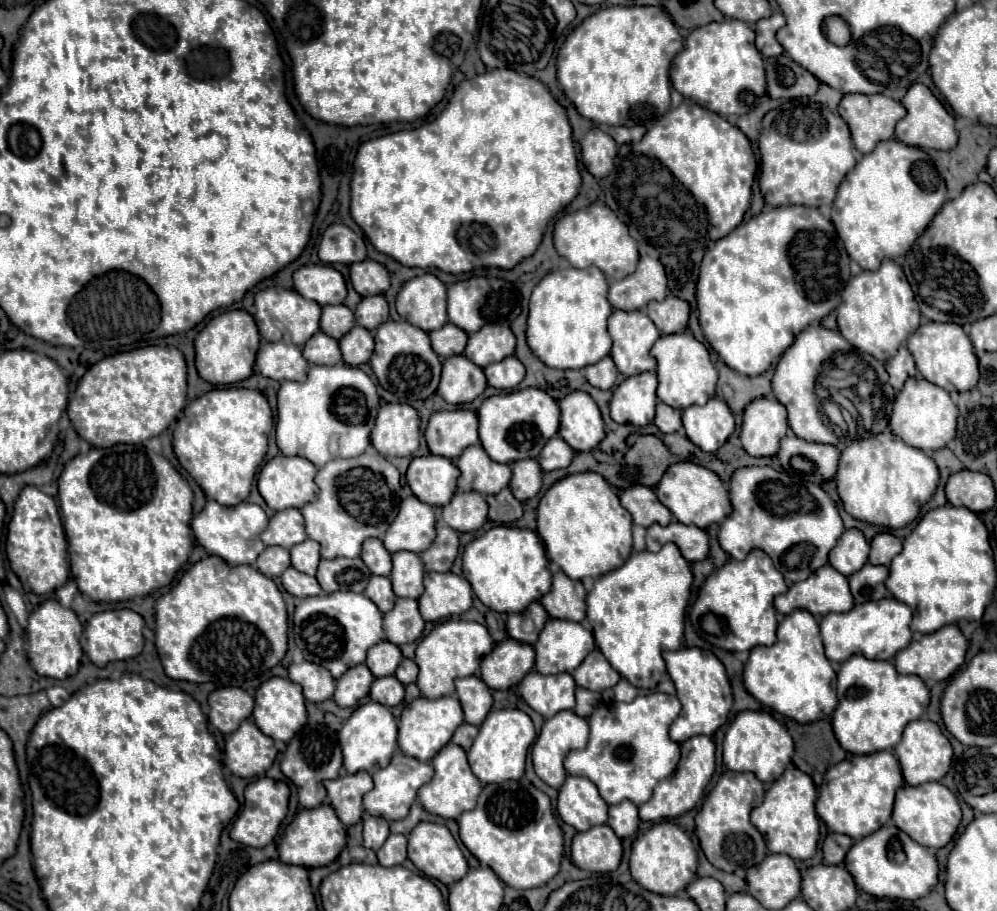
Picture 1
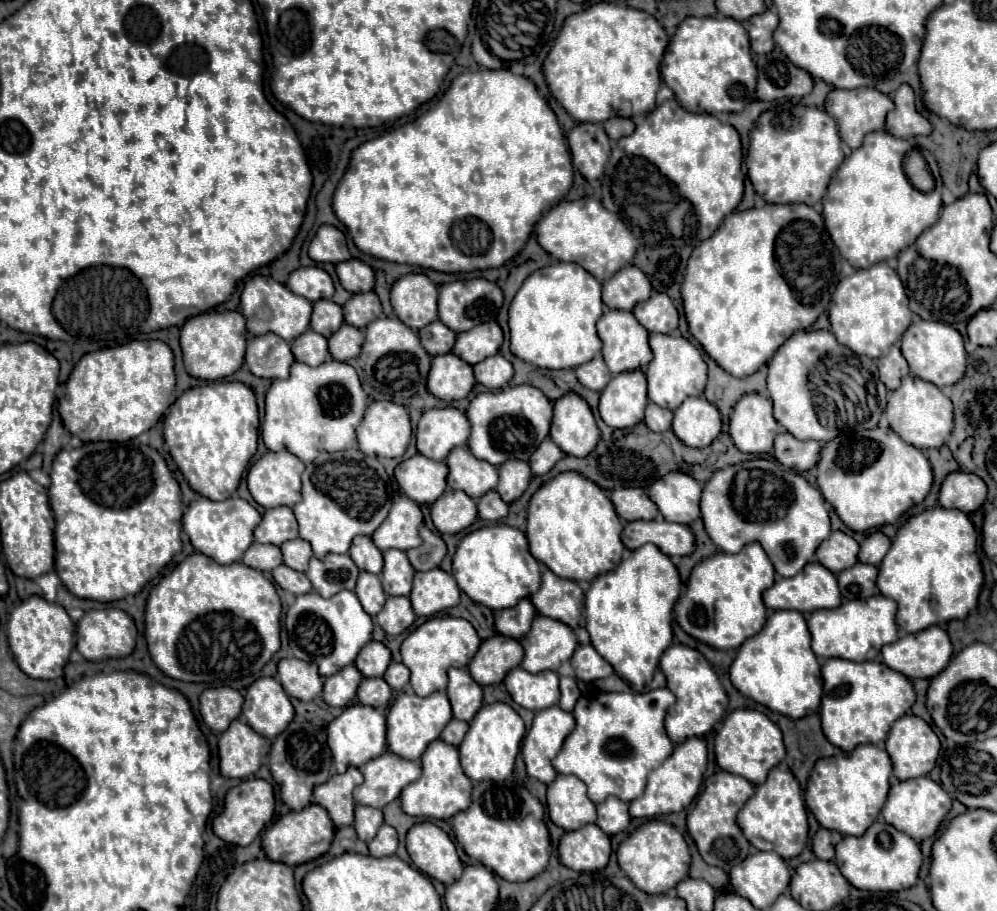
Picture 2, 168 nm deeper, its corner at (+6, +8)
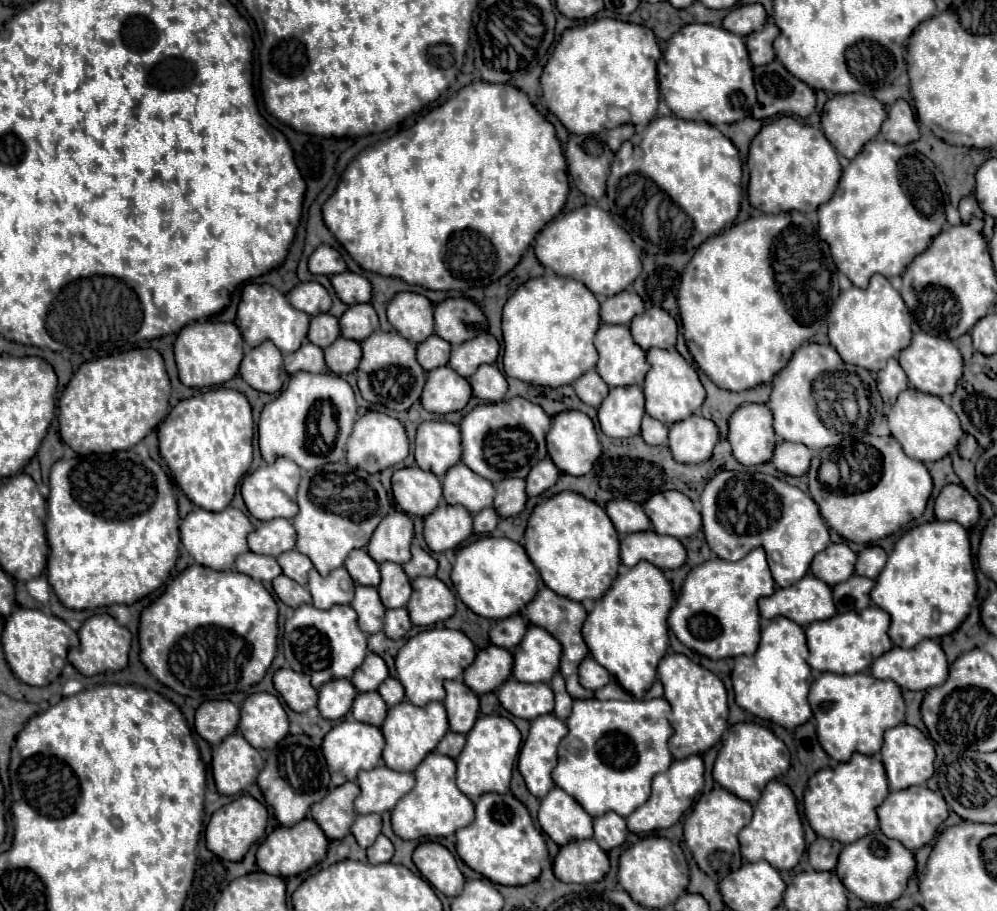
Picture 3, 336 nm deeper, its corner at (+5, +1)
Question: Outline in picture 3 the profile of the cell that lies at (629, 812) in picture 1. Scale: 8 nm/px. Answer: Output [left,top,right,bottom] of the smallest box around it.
[593,811,627,851]

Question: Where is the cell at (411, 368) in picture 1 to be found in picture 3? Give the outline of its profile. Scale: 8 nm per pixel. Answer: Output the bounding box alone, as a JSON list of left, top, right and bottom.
[357,331,427,411]

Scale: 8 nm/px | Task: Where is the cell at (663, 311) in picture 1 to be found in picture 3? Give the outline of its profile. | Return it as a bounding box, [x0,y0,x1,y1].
[629,307,677,351]

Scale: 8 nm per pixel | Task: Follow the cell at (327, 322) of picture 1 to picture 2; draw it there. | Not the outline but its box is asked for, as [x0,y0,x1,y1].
[310,300,344,336]

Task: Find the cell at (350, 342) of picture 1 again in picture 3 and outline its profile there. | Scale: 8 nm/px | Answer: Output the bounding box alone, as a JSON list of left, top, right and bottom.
[323,337,361,375]

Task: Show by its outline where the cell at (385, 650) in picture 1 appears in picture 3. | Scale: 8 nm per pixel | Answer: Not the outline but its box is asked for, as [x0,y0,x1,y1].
[351,653,389,693]

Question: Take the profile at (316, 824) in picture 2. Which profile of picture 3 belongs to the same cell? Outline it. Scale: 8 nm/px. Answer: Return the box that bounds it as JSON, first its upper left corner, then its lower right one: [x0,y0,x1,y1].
[257,819,329,879]

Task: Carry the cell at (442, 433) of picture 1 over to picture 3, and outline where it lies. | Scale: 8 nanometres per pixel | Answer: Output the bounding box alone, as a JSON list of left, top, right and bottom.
[415,421,461,479]

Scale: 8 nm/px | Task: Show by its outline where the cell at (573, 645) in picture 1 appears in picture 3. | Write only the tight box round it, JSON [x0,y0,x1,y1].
[513,625,561,683]

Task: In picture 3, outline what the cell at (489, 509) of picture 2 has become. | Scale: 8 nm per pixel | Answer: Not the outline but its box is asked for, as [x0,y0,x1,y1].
[473,507,499,533]

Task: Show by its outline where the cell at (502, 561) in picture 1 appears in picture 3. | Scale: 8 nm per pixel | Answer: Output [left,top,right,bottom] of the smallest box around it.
[451,537,539,619]

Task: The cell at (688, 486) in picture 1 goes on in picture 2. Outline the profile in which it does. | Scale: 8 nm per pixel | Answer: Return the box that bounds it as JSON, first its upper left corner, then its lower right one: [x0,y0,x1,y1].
[648,472,700,526]

